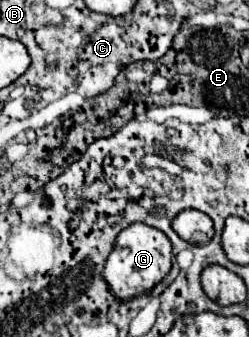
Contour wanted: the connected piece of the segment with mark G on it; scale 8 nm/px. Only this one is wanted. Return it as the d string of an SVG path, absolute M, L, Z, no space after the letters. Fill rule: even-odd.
M132 223L118 235L116 245L102 271L102 277L108 281L116 297L132 299L160 283L168 275L170 267L172 267L172 243L166 237L166 233L146 223Z

